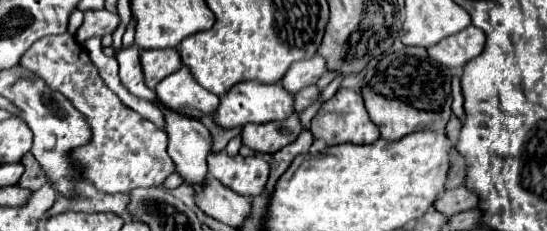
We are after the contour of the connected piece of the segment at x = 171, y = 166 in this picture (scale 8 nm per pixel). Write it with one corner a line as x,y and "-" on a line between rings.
66,32
42,37
27,50
19,63
43,77
51,89
63,93
85,115
93,129
93,137
89,145
73,151
73,157
81,165
85,179
99,191
129,193
139,187
159,187
165,177
175,171
175,163
167,155
167,133
121,103
121,99
103,83
97,67
74,35

